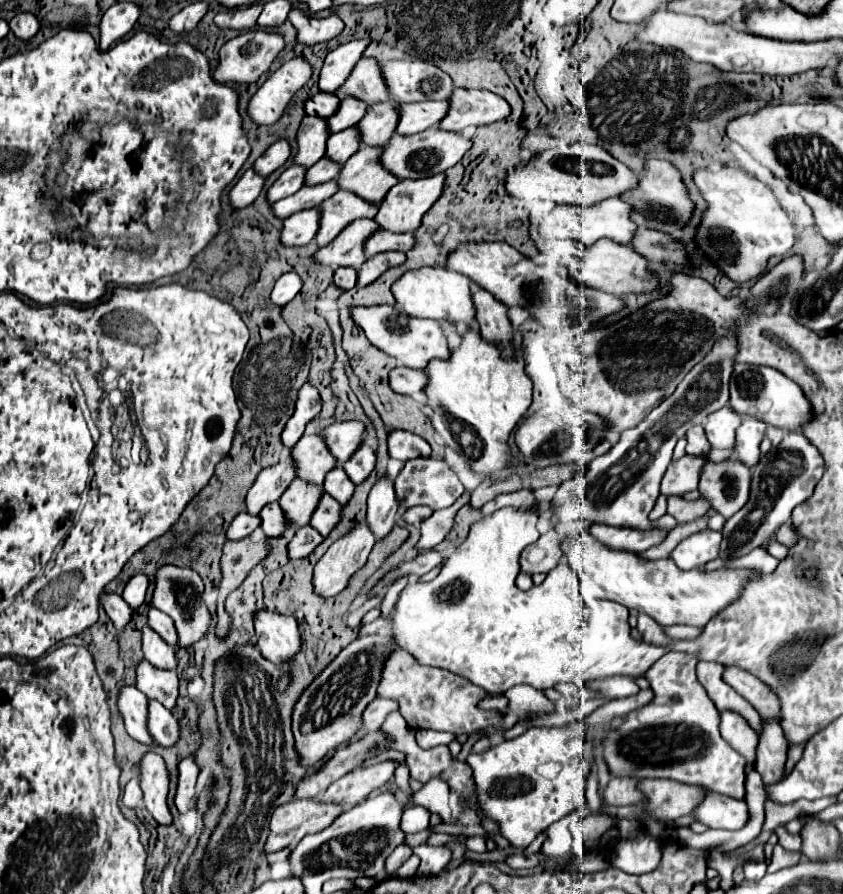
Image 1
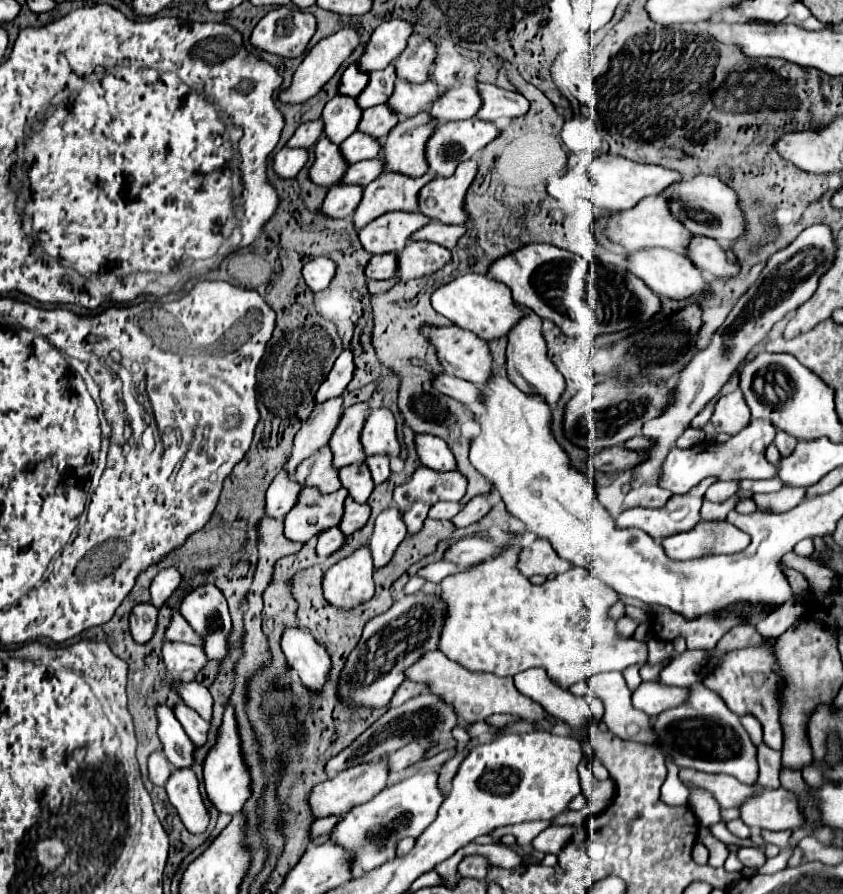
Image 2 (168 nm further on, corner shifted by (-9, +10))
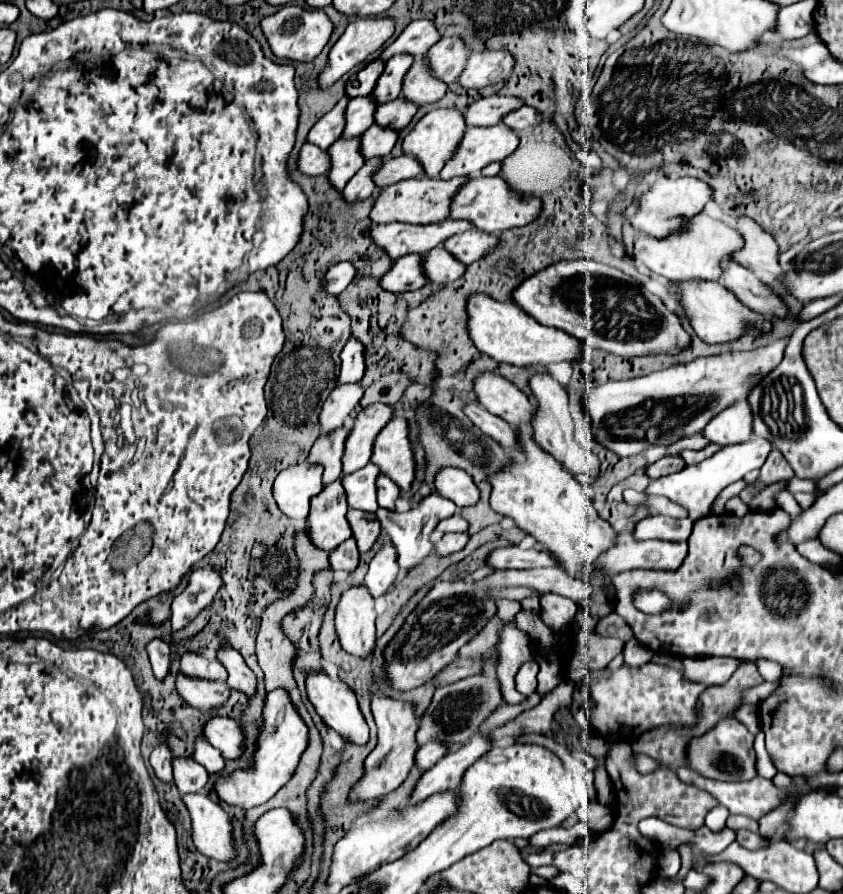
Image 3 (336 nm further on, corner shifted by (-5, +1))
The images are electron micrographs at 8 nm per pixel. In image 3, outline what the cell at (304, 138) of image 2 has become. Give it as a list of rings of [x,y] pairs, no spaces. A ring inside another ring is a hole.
[[[342,97],[342,99],[336,103],[336,107],[334,107],[330,113],[326,113],[326,115],[310,129],[306,141],[312,143],[312,145],[316,145],[316,147],[320,147],[320,149],[330,147],[330,143],[334,143],[334,141],[338,139],[338,135],[342,133],[342,127],[344,127],[342,111],[344,111],[346,103],[348,103],[348,99]]]

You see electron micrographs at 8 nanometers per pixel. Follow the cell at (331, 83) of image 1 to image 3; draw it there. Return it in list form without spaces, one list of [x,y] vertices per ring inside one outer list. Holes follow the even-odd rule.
[[[428,19],[412,21],[408,27],[404,27],[404,31],[398,35],[398,39],[382,51],[380,61],[386,63],[390,57],[394,57],[398,53],[406,53],[406,55],[414,55],[414,57],[424,55],[426,47],[434,45],[438,39],[440,39],[440,33],[432,21],[428,21]]]

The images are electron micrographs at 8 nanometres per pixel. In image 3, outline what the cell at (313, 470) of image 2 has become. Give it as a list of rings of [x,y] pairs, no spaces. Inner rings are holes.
[[[346,423],[342,429],[330,433],[330,435],[318,437],[310,449],[306,463],[324,467],[324,473],[322,473],[324,487],[330,485],[332,481],[336,481],[338,475],[342,475],[340,457],[342,457],[342,449],[344,449],[344,441],[346,441],[348,431],[350,431],[350,423]]]

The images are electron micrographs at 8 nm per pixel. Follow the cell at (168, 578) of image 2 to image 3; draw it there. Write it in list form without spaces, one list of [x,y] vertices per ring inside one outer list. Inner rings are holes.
[[[194,569],[188,577],[188,585],[184,587],[184,591],[172,599],[170,605],[172,629],[174,631],[182,629],[194,615],[206,609],[220,587],[222,587],[222,579],[216,571]]]

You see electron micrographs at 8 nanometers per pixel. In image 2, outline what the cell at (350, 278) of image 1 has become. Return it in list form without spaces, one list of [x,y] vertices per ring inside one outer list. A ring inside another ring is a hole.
[[[378,254],[366,266],[366,276],[372,280],[396,278],[396,254]]]

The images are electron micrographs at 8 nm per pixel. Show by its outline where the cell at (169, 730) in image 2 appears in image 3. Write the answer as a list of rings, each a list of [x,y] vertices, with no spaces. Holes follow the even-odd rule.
[[[174,757],[172,769],[174,769],[174,783],[182,795],[194,791],[200,793],[208,781],[206,769],[198,765],[192,757]]]

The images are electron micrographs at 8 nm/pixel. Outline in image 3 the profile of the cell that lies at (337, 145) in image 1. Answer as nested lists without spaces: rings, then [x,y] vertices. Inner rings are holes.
[[[394,99],[390,103],[378,105],[378,109],[374,113],[374,123],[378,127],[388,127],[392,131],[400,131],[410,123],[410,119],[414,117],[416,111],[418,111],[418,107],[414,103],[408,103],[404,99]]]

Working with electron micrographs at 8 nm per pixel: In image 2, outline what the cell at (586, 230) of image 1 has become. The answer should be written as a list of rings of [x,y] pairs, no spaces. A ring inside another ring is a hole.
[[[650,196],[644,198],[638,206],[620,212],[622,220],[618,226],[608,228],[608,236],[612,242],[622,244],[626,250],[642,250],[642,248],[668,248],[686,252],[690,238],[694,238],[692,232],[688,232],[674,214],[670,214],[670,202],[666,196]]]

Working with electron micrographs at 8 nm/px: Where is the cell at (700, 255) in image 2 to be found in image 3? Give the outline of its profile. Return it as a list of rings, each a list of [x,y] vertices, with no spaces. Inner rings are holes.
[[[724,259],[720,281],[728,291],[732,291],[742,301],[742,305],[750,307],[752,311],[784,315],[782,301],[740,263],[732,259]]]

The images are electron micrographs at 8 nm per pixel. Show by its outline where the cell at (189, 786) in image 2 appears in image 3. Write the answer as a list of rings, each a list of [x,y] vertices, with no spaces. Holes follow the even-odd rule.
[[[188,793],[182,801],[192,819],[192,841],[196,849],[206,857],[230,861],[234,857],[232,827],[222,807],[204,793]]]

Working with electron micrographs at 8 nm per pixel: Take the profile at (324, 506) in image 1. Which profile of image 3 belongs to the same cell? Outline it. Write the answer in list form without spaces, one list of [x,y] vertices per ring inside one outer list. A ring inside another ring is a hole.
[[[350,509],[346,517],[348,517],[348,523],[352,527],[352,537],[356,539],[358,551],[366,553],[372,547],[372,543],[376,541],[378,533],[380,533],[380,523],[378,523],[376,515],[366,513],[366,511]]]

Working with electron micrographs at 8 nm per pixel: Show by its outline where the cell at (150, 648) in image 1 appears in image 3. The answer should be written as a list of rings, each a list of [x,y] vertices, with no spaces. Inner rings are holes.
[[[184,673],[176,675],[176,691],[192,707],[200,709],[218,707],[228,699],[228,685],[224,681],[188,677]]]

